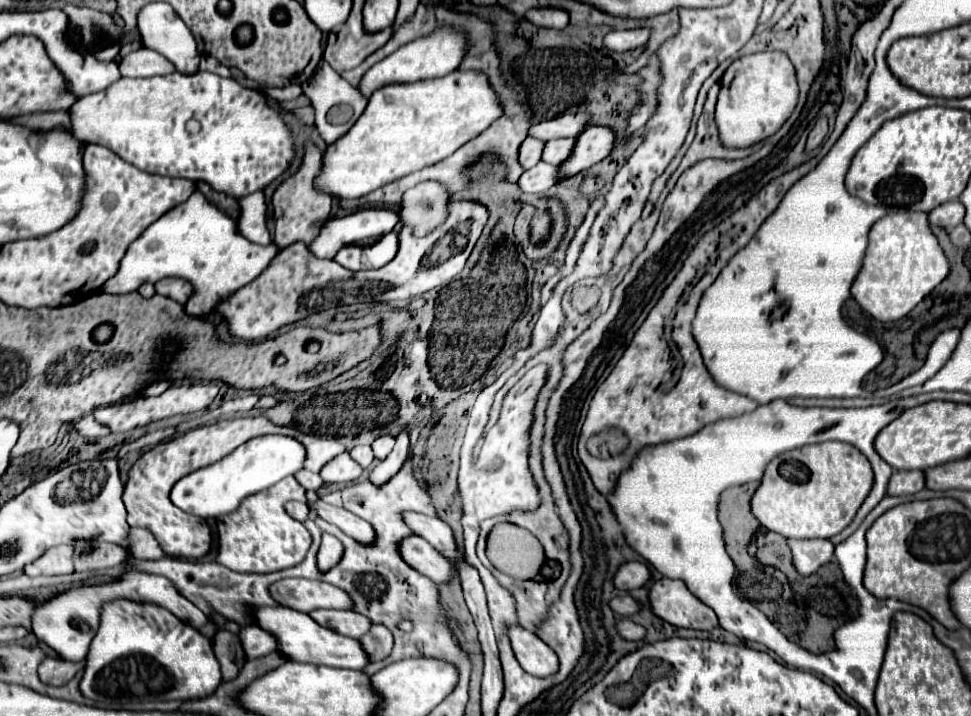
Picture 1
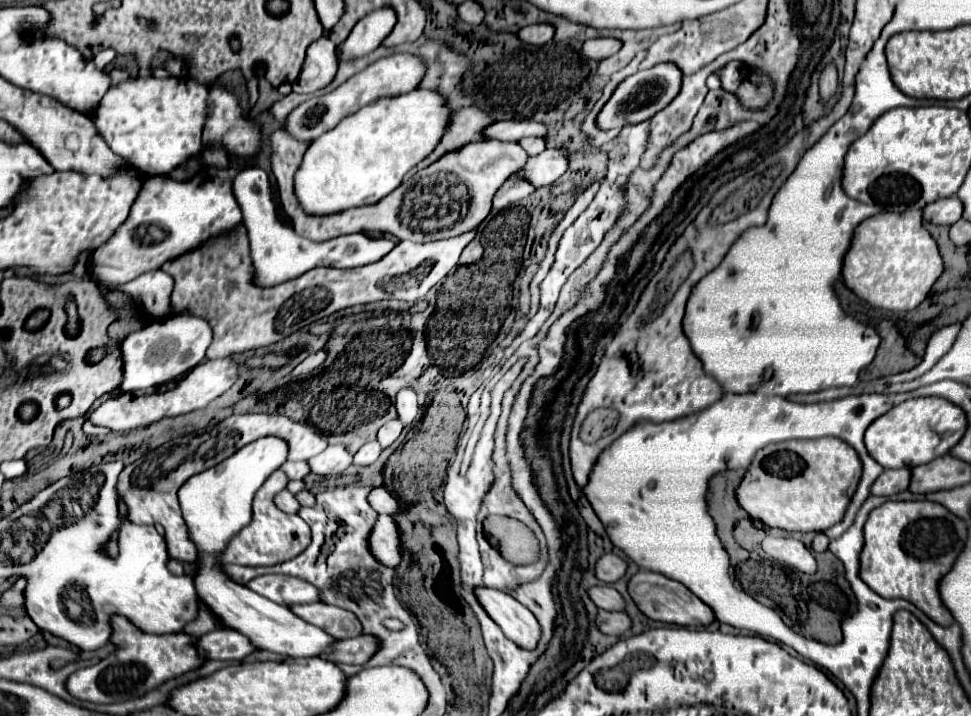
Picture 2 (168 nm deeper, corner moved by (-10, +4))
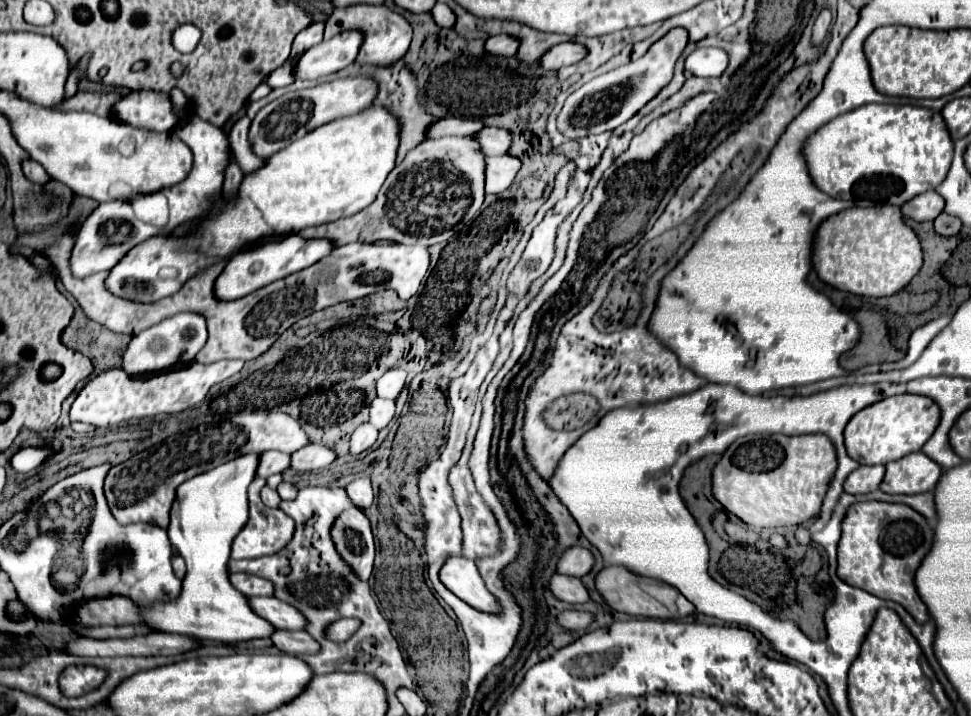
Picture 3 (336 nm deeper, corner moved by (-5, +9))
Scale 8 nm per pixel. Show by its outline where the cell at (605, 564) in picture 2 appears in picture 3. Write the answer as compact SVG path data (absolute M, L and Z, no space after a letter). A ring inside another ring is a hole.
M571 547L565 551L565 555L559 561L559 573L583 577L595 567L595 557L585 547Z

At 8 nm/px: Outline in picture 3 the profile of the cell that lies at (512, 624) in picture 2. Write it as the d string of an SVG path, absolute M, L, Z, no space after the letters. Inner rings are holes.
M467 557L447 559L447 565L443 565L443 571L439 573L439 577L449 591L459 595L471 607L491 615L503 613L499 599L487 589L483 577L477 571L477 565L471 559Z

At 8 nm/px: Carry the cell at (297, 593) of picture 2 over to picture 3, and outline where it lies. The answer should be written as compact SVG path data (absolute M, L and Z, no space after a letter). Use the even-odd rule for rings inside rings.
M235 573L229 577L231 583L247 597L255 597L255 595L273 595L275 593L275 585L273 581L259 577L259 575L251 575L251 573Z

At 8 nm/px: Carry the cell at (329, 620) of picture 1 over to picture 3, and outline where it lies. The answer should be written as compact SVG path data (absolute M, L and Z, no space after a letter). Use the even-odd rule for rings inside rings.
M253 597L251 607L261 615L267 617L277 629L299 631L309 625L307 617L293 605L277 599L277 597Z

